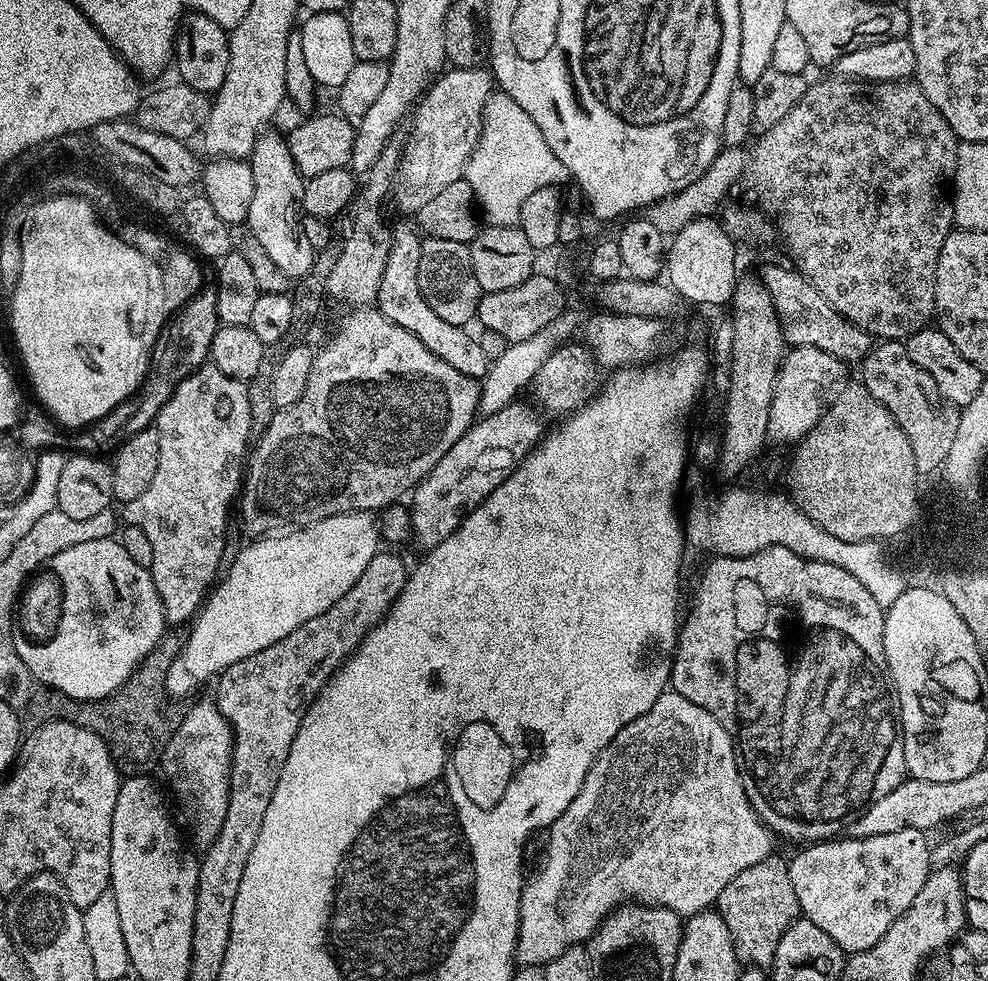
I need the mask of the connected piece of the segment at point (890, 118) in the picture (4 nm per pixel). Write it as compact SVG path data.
M851 78L835 79L820 80L817 84L809 83L798 106L794 106L794 110L790 110L790 114L786 114L782 122L770 126L770 130L755 137L756 145L754 140L751 145L752 152L750 148L746 156L742 184L748 187L748 196L753 200L751 203L765 217L776 216L780 236L784 239L784 248L796 259L794 261L796 271L801 272L806 280L812 282L818 294L822 294L822 298L826 298L826 302L830 302L834 310L838 310L846 319L854 322L873 338L904 342L918 330L929 327L936 315L934 282L938 270L938 254L942 254L942 242L946 242L948 235L954 231L952 202L949 189L947 187L944 189L944 176L955 177L961 141L957 140L954 130L950 130L950 122L942 118L938 106L934 106L934 102L926 98L920 85L911 79L879 82Z

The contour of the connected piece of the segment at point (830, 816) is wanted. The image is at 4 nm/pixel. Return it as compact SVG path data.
M774 545L761 549L750 557L724 557L710 559L700 572L700 581L692 592L692 605L688 617L683 617L678 628L676 655L672 662L671 691L690 698L694 706L702 706L728 733L732 735L738 753L740 777L746 798L758 818L777 837L800 842L823 842L836 838L845 831L850 817L861 816L878 798L886 798L894 786L906 779L904 767L904 738L900 734L900 702L892 686L890 666L886 662L884 645L885 609L874 600L874 594L858 582L853 574L826 562L804 560L792 550Z

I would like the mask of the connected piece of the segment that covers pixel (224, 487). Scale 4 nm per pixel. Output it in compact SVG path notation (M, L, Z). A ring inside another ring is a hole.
M204 362L199 368L200 365L189 372L186 379L173 392L167 393L166 399L159 405L160 413L154 421L154 427L160 433L158 470L150 486L146 486L138 498L122 505L123 523L133 524L138 526L138 530L143 530L150 547L154 549L154 562L150 571L158 598L162 598L164 619L169 625L187 625L195 617L204 607L204 601L221 571L220 560L225 559L224 535L228 532L228 511L231 508L233 511L234 501L246 476L246 453L254 431L247 383L230 378L230 374L222 374L222 370L218 370L211 362Z

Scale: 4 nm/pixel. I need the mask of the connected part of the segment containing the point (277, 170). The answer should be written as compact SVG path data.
M265 131L254 142L250 155L254 174L254 198L250 198L250 210L246 227L258 238L259 244L270 254L278 270L290 278L305 276L315 265L316 252L302 242L300 221L305 177L296 169L294 158L288 149L287 139L276 132Z

